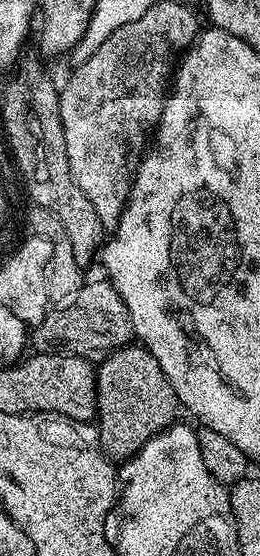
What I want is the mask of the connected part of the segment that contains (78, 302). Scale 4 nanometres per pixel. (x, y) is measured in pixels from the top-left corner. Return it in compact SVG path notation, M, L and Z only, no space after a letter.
M107 279L86 280L85 286L66 305L55 305L32 330L31 345L39 353L64 353L67 357L96 358L96 353L108 355L123 349L134 340L133 324L127 307Z

